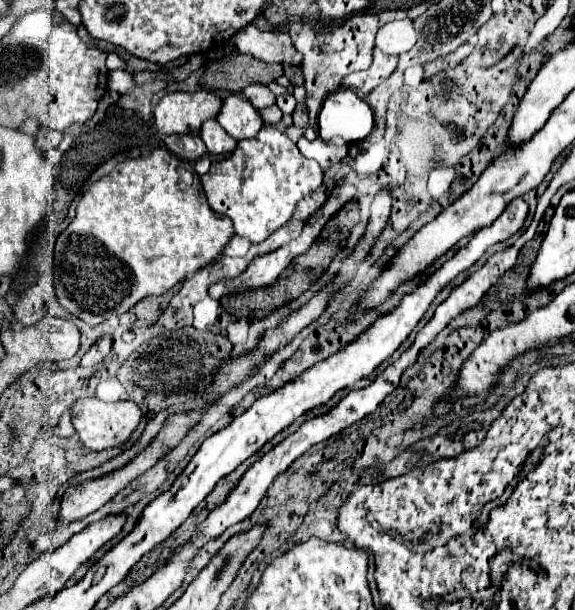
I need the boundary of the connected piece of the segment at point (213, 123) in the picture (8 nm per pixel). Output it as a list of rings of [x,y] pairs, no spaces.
[[[207,120],[199,132],[201,140],[205,142],[211,154],[229,154],[235,150],[235,140],[221,128],[217,120]]]

